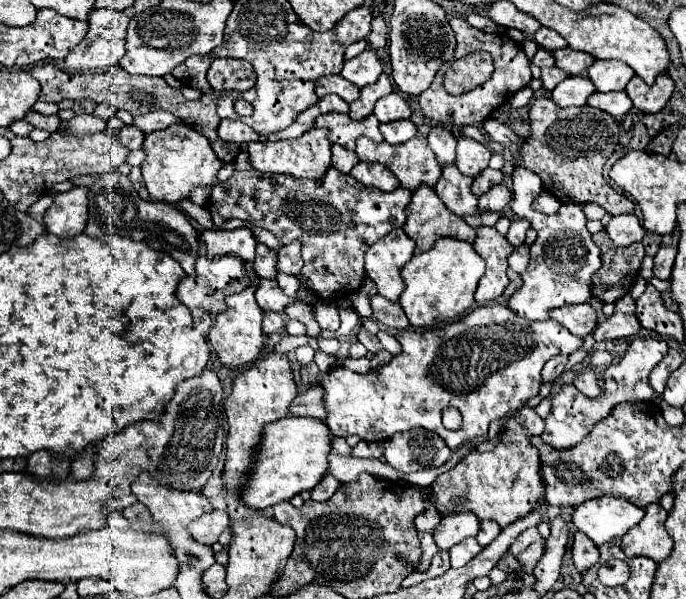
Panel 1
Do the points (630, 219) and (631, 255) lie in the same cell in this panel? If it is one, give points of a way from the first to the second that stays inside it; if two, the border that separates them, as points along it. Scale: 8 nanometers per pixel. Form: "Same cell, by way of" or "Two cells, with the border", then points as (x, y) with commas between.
Two cells, with the border (605, 231), (605, 233), (607, 233), (607, 235), (612, 239), (612, 242), (617, 247), (626, 247), (630, 246), (630, 244), (641, 242)

